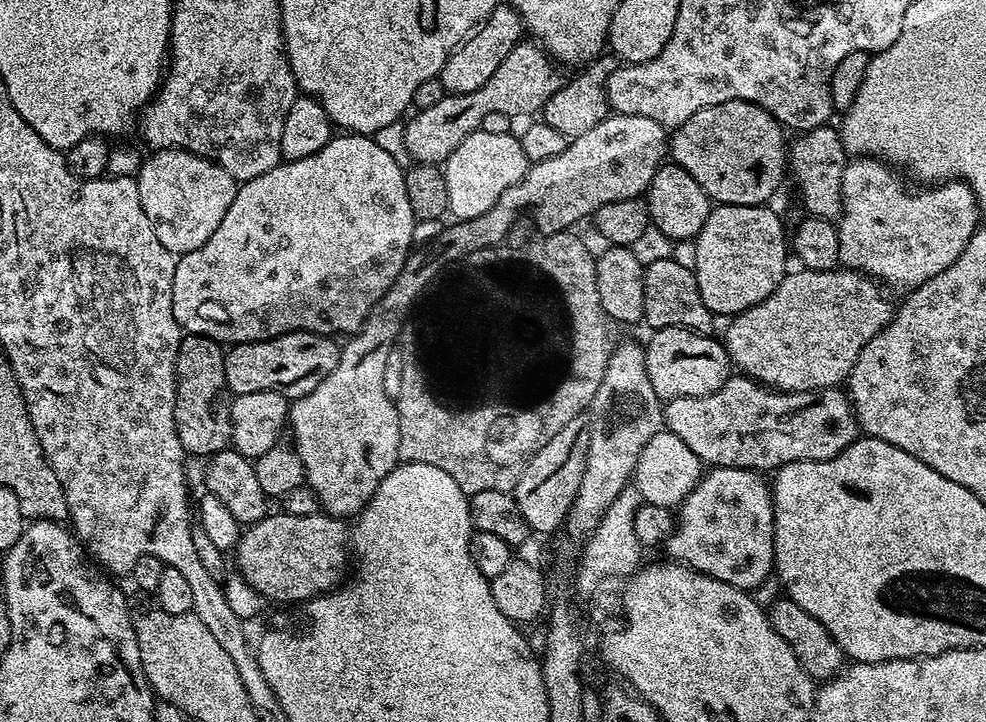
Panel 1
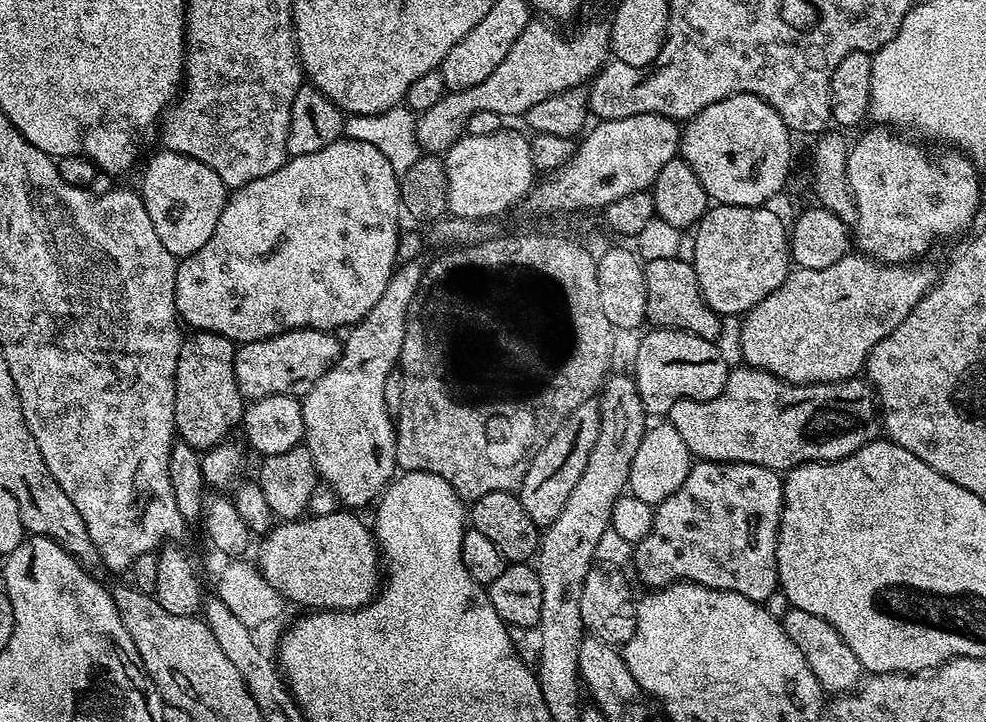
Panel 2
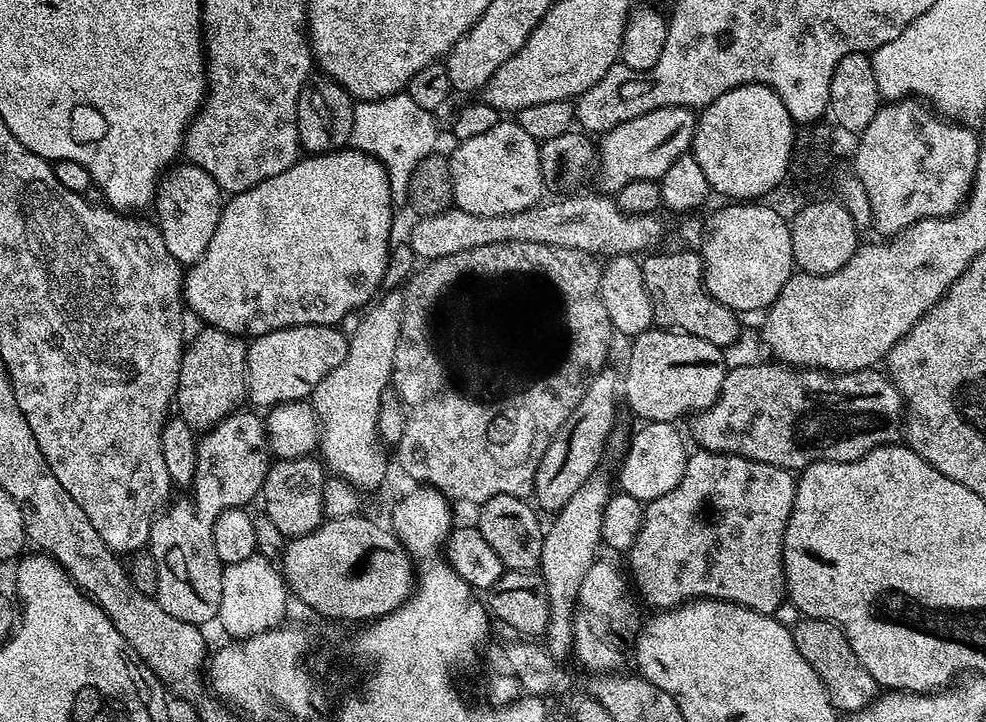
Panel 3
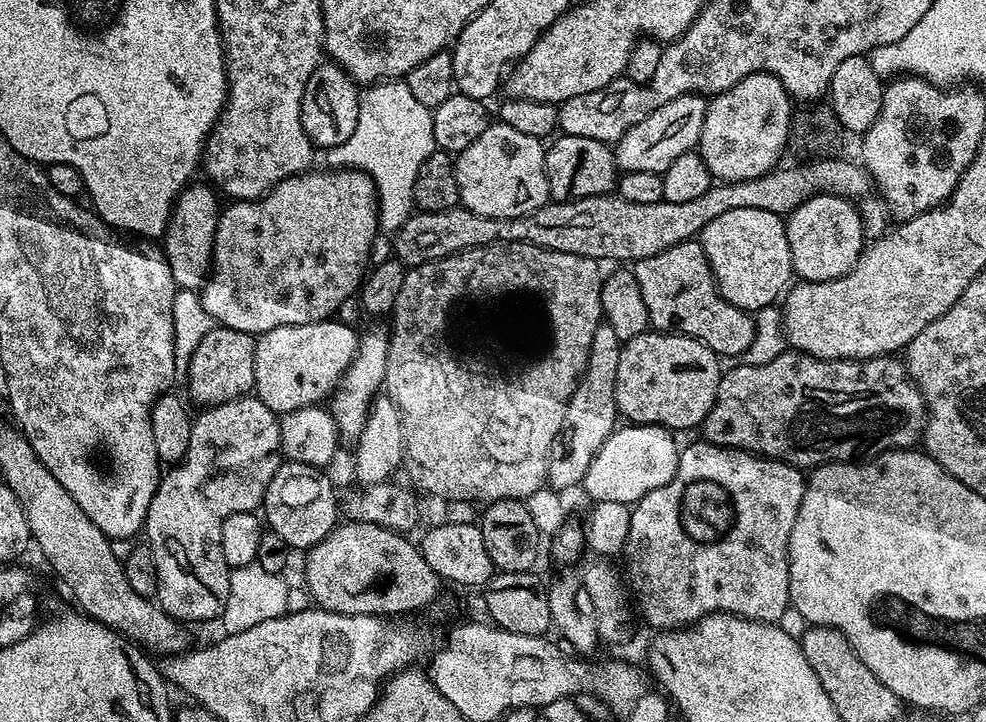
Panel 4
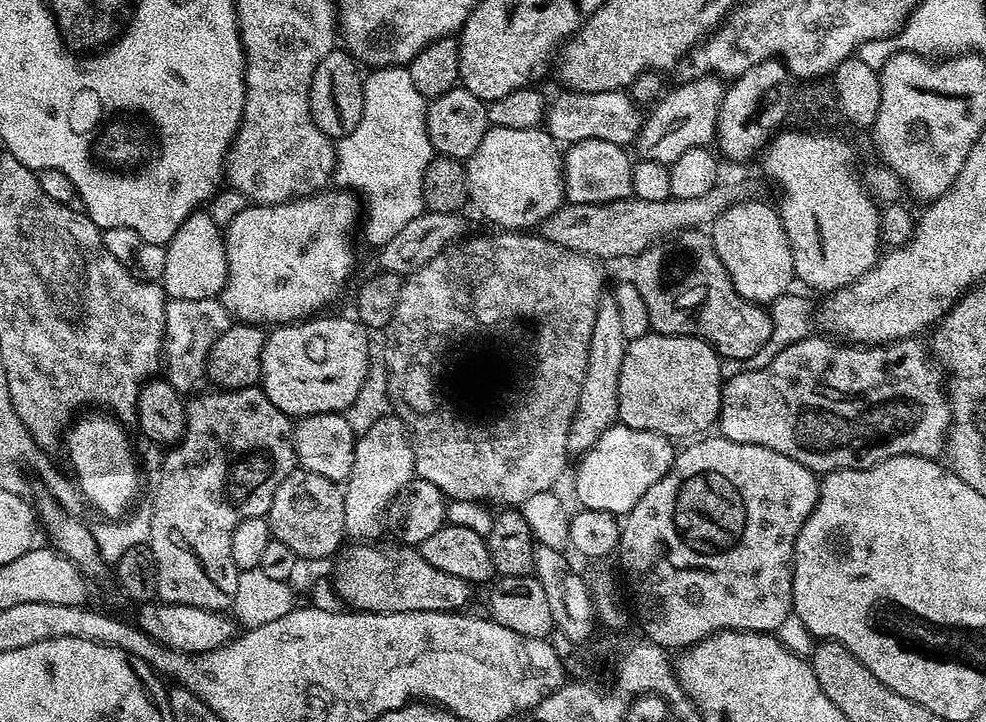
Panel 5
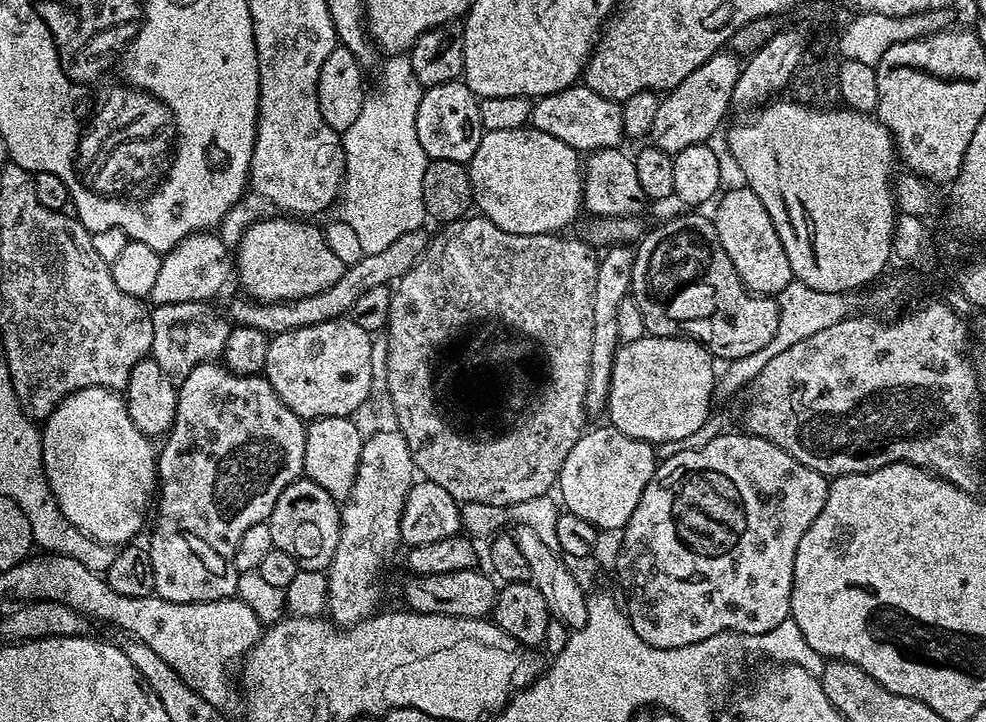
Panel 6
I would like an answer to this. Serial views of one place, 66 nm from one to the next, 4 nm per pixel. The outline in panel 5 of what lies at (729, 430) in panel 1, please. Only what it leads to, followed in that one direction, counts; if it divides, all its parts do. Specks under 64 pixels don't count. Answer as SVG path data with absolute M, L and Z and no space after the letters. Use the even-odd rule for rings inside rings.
M809 334L803 340L796 341L782 350L769 365L762 366L761 369L746 370L736 377L725 379L720 390L719 435L730 438L730 442L750 442L754 446L766 446L770 450L778 450L778 454L786 454L786 458L794 458L794 462L802 462L802 466L817 474L827 474L836 468L866 468L869 464L877 464L878 461L891 456L936 458L945 451L948 427L952 424L946 380L941 369L934 363L929 349L925 345L923 348L918 342L919 339L907 338L893 340L887 344L857 346L851 342L837 342L835 339L820 336Z

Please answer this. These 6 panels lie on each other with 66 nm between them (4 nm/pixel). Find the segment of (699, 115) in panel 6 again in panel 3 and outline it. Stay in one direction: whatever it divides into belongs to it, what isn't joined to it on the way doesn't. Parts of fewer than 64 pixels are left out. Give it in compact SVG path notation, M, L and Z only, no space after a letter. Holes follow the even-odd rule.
M659 108L630 118L630 122L622 122L603 133L598 140L599 191L614 194L622 190L626 182L660 181L672 163L691 149L696 118L697 113L690 108Z

